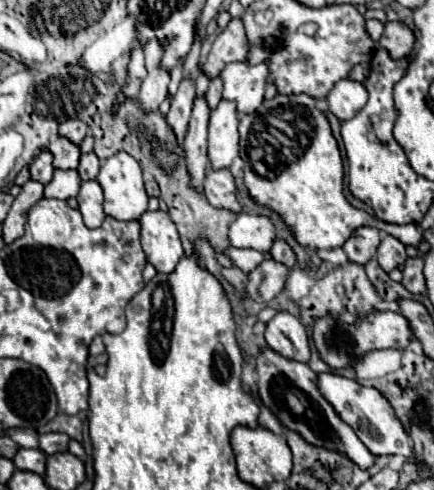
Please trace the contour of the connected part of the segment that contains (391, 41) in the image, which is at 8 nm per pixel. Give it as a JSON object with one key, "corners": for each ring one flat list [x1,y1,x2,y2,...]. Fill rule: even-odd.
{"corners":[[389,21,385,25,385,33,383,33,381,41,379,41,379,47,387,49,391,53,391,57,401,59,401,57,411,53,413,43,415,43,415,35,405,23]]}

